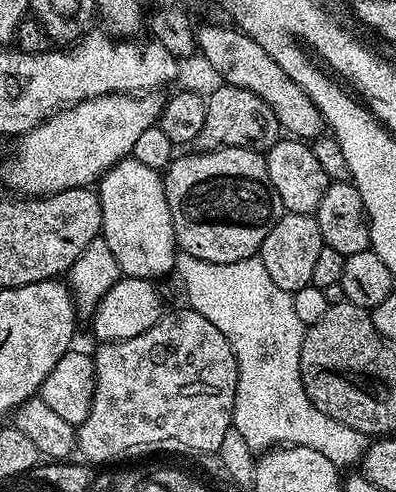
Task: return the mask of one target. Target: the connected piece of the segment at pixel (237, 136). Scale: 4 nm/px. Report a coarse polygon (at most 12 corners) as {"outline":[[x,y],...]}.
{"outline":[[223,83],[206,97],[197,150],[267,151],[281,140],[266,99]]}

